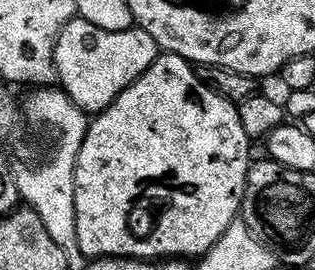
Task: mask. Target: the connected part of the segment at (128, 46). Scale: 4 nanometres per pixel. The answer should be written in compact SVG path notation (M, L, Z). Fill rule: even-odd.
M74 17L58 33L54 45L54 65L58 86L81 107L85 113L99 113L130 86L156 59L158 48L154 37L133 25L124 31L98 29L90 21Z

